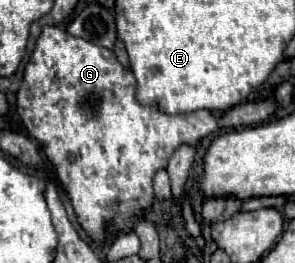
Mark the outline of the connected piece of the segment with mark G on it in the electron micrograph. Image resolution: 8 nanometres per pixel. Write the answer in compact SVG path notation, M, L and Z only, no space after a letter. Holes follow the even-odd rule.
M44 27L30 63L24 69L24 81L18 91L18 113L28 133L44 145L44 153L54 165L56 175L72 201L78 223L100 245L112 243L116 235L130 233L138 217L154 205L152 177L158 169L166 169L178 145L194 145L200 137L216 133L224 127L236 129L258 125L272 119L276 113L276 103L272 99L264 99L232 107L218 119L208 109L200 109L190 115L162 115L154 107L140 105L134 99L134 89L136 79L132 71L118 63L112 49L94 45L82 37L74 37L62 27ZM68 155L74 155L72 163L68 161Z

